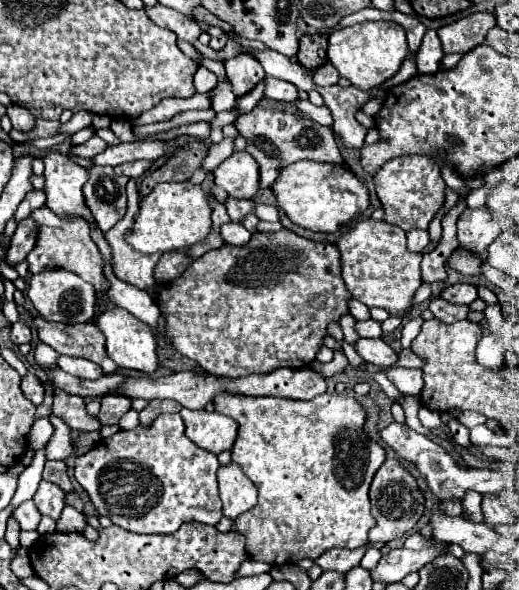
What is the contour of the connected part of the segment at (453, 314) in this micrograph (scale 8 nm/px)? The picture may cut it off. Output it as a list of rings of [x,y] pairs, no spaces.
[[[432,297],[428,309],[434,313],[434,317],[438,317],[444,323],[452,323],[452,321],[458,321],[458,319],[466,319],[468,317],[468,311],[470,311],[464,305],[454,305],[454,303],[442,301],[440,297]]]

